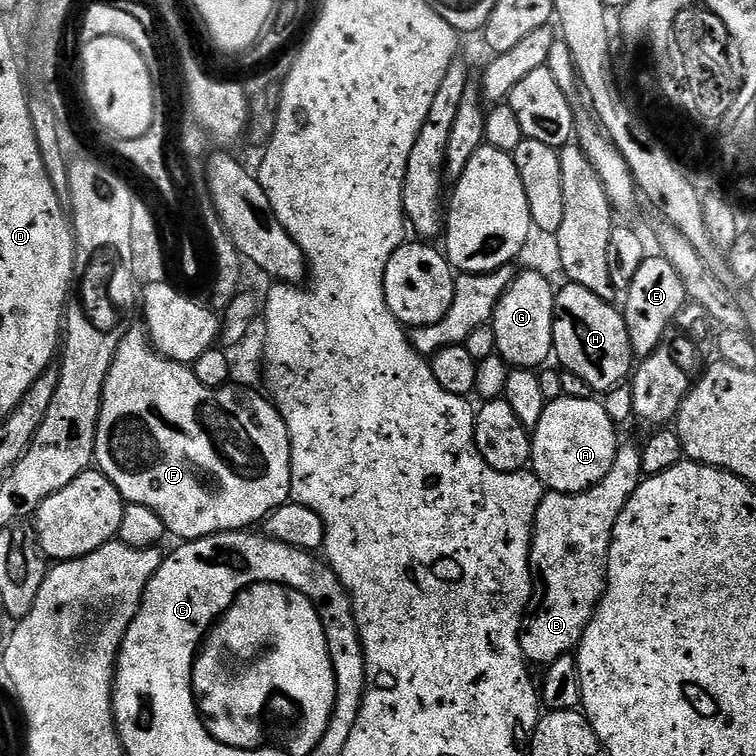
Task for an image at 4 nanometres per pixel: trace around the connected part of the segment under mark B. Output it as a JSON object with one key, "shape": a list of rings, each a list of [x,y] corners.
{"shape":[[[621,443],[616,449],[614,462],[610,466],[606,478],[602,478],[602,482],[598,482],[586,492],[578,492],[575,494],[549,491],[538,506],[538,510],[536,511],[536,523],[532,525],[532,549],[528,552],[528,565],[532,571],[532,597],[528,600],[528,607],[524,613],[524,619],[520,626],[520,649],[524,651],[525,660],[531,662],[533,665],[540,664],[539,666],[547,666],[555,662],[558,658],[569,655],[569,653],[579,645],[582,634],[590,622],[590,618],[596,612],[596,608],[600,604],[600,599],[604,597],[604,586],[608,583],[608,555],[610,554],[610,546],[612,545],[612,531],[618,522],[618,514],[622,514],[626,502],[630,502],[634,490],[638,490],[640,481],[645,479],[640,453],[641,449],[637,447],[637,445],[635,448],[632,444]]]}

